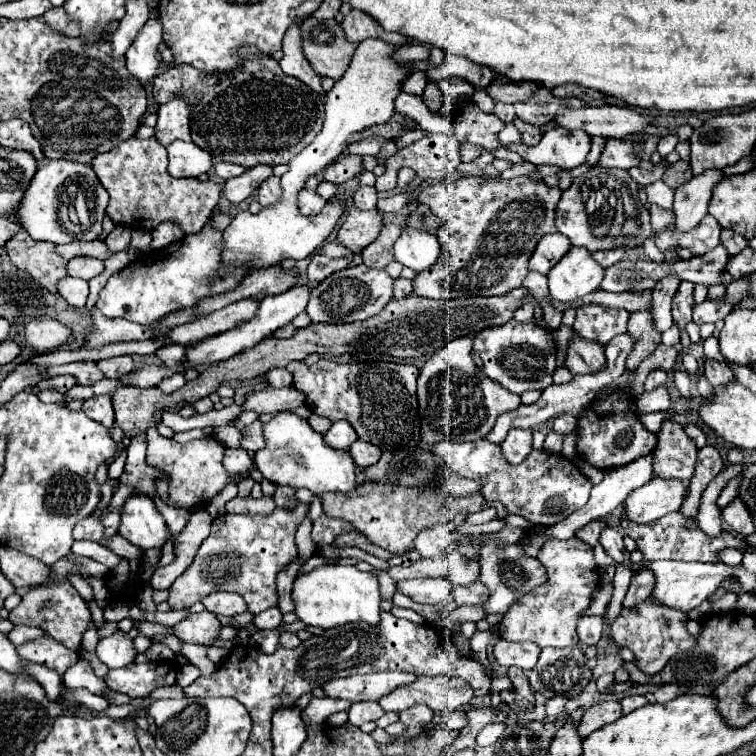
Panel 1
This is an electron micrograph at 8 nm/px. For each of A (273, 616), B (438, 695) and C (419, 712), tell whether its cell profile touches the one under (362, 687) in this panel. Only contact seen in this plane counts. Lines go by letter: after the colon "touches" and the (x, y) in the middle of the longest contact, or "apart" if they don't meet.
A: apart
B: touches (399, 687)
C: apart

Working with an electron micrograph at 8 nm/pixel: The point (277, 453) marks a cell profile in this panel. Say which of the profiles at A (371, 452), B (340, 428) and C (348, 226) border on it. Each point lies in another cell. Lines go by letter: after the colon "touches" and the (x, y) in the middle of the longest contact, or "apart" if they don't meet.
A: touches (353, 459)
B: touches (333, 447)
C: apart

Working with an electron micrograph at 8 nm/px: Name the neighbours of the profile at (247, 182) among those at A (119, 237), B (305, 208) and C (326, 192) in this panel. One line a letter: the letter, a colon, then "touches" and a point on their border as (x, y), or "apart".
A: apart
B: apart
C: apart

